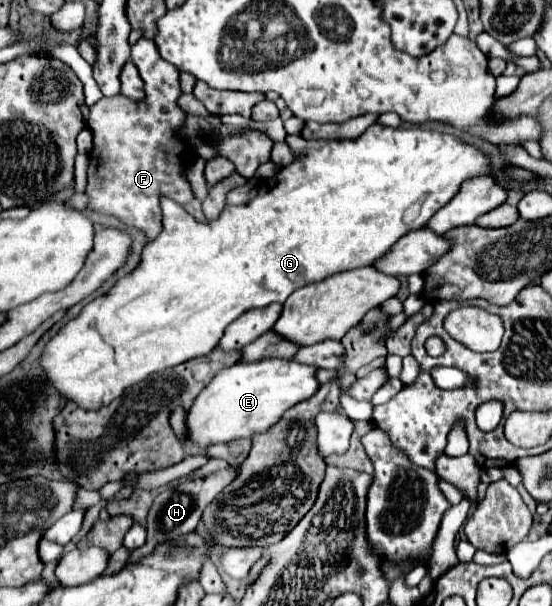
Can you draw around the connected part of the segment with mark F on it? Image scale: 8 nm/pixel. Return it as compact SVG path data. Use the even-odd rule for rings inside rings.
M138 39L132 45L132 61L144 81L146 99L134 103L124 95L114 99L102 97L90 107L88 127L94 135L94 147L90 153L88 187L90 209L118 217L122 223L132 225L154 241L162 231L160 195L166 195L182 205L194 199L190 183L184 177L184 157L192 151L184 139L176 135L186 113L176 105L180 91L178 71L170 67L154 47L152 39Z

